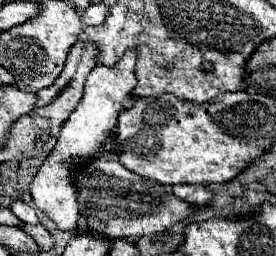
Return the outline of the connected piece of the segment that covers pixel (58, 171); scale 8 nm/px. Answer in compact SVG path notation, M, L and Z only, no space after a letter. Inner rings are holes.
M135 49L125 51L125 55L115 63L113 67L97 65L85 83L85 95L79 101L77 109L71 113L71 117L61 125L61 133L57 137L57 145L53 153L43 161L39 173L33 177L31 183L31 195L35 205L47 213L61 231L73 231L77 229L79 221L79 199L75 191L75 173L77 169L85 167L89 161L97 159L99 153L103 153L105 141L113 135L117 127L117 117L125 109L123 103L133 97L135 89Z

